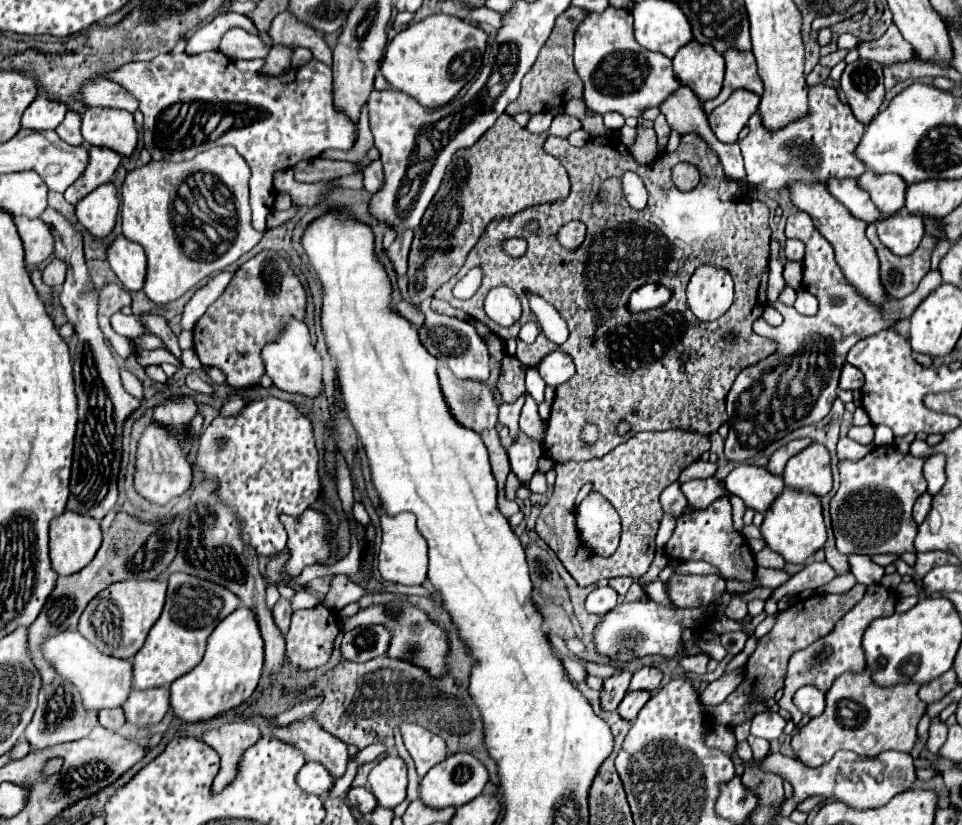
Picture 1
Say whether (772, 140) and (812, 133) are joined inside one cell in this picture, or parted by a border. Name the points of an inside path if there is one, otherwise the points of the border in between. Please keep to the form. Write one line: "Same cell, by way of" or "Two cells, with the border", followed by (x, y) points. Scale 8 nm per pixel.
Same cell, by way of (793, 131)

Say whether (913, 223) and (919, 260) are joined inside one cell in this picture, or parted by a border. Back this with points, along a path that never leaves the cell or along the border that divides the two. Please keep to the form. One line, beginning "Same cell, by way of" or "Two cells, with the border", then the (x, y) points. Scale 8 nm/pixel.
Two cells, with the border (874, 224), (880, 241), (893, 254), (901, 256), (911, 255), (918, 248), (925, 234)

